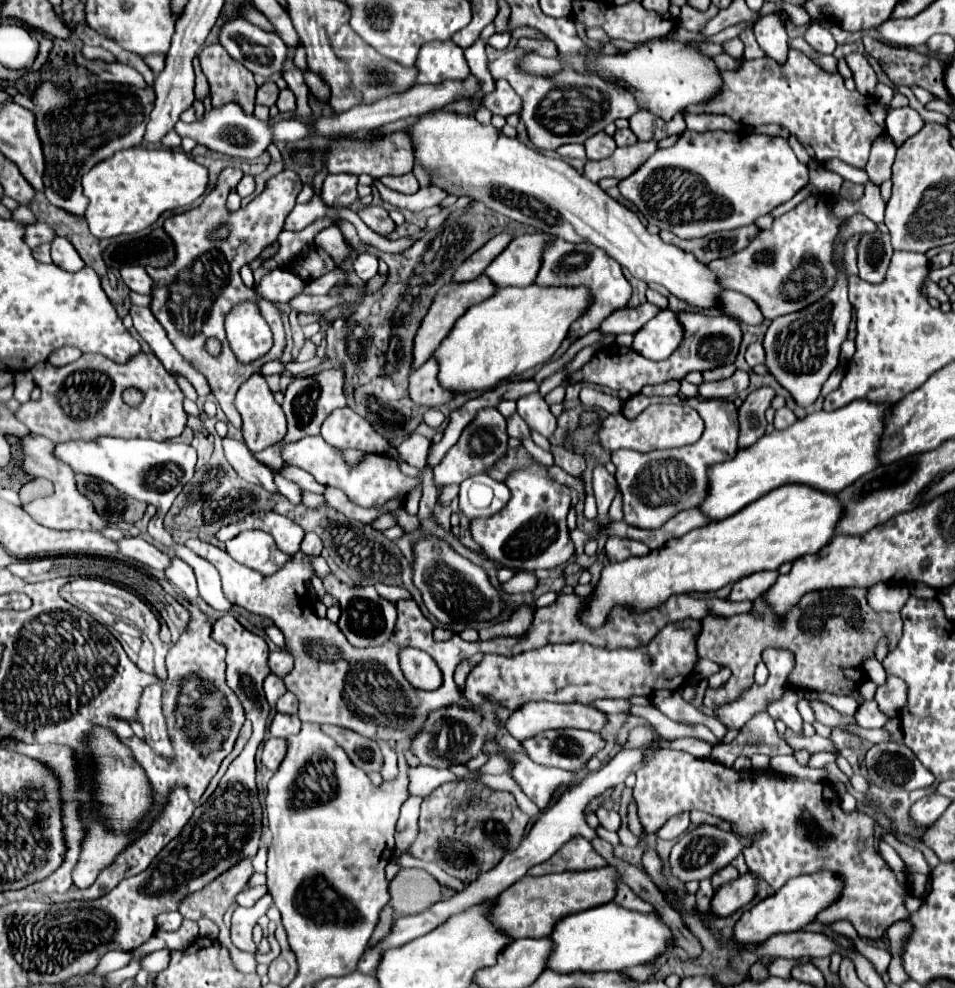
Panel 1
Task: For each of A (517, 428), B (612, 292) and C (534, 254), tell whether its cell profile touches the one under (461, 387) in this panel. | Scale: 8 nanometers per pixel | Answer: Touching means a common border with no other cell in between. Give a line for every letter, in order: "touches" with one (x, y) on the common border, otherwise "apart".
A: apart
B: touches (569, 286)
C: touches (515, 286)

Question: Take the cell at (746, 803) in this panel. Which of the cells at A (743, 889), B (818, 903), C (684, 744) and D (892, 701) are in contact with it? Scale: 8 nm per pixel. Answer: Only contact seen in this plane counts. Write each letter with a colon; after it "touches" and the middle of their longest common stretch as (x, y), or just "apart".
A: touches (754, 874)
B: touches (814, 873)
C: touches (689, 753)
D: apart

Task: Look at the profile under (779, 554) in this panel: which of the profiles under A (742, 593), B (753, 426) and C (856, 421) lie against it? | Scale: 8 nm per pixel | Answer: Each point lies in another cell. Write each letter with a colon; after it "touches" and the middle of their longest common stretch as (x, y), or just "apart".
A: touches (754, 573)
B: apart
C: touches (770, 492)

